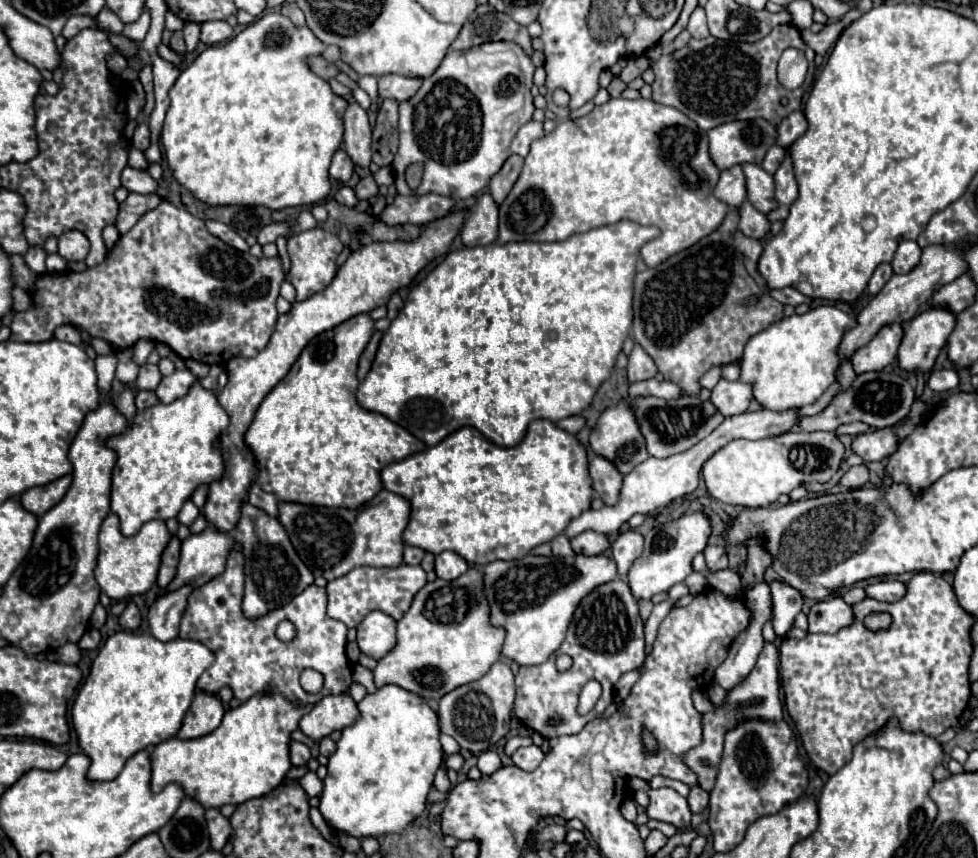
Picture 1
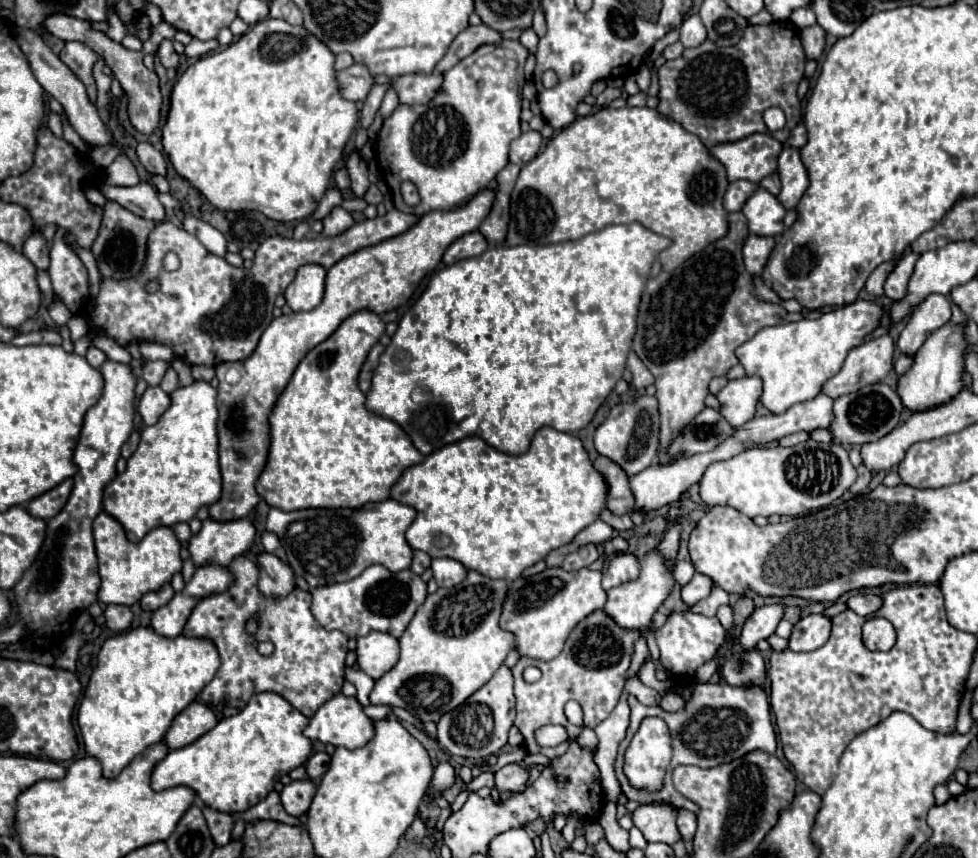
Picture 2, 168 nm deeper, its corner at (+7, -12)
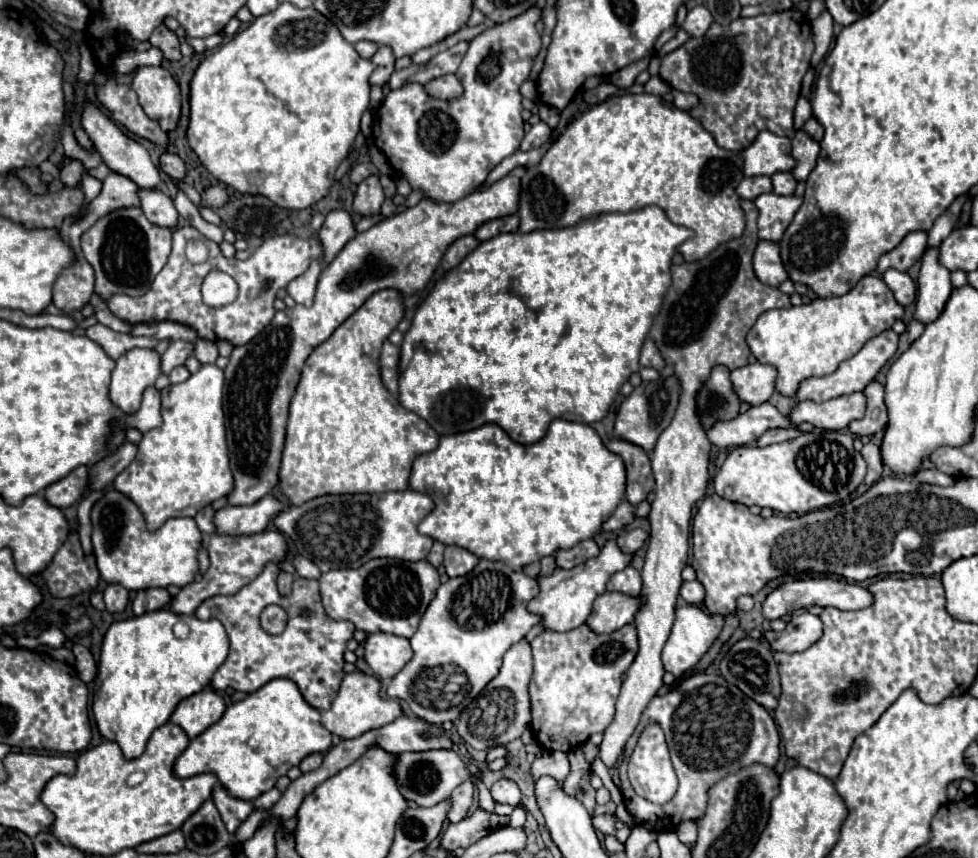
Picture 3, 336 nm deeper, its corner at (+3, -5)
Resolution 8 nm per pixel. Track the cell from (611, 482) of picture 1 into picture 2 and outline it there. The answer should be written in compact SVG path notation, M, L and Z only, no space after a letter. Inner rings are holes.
M598 456L594 460L594 468L602 472L608 482L608 504L606 506L618 516L630 514L634 510L634 494L628 484L630 480L628 474L616 462L610 462L610 458L606 456Z

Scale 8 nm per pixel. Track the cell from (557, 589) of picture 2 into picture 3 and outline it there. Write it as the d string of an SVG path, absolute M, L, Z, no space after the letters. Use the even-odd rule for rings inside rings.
M608 541L602 547L598 557L592 557L586 563L572 567L572 569L556 567L552 575L542 575L538 579L540 593L528 603L528 611L540 617L540 623L544 625L546 631L556 631L556 633L572 631L588 619L594 599L606 591L606 583L608 583L610 575L620 571L628 563L630 563L630 557L626 553L622 553L614 541Z

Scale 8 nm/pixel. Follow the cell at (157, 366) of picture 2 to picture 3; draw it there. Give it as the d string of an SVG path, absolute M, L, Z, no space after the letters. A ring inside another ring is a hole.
M174 341L174 343L170 343L170 347L160 357L162 373L168 375L174 367L184 365L184 361L186 361L186 357L190 353L192 353L192 343L188 343L188 341Z

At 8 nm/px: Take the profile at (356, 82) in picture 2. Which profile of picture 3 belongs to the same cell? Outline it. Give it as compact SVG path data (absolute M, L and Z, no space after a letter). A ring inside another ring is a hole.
M382 45L382 47L378 47L378 51L372 55L370 61L376 65L374 73L370 75L370 85L384 85L384 83L390 79L392 71L394 71L394 61L396 61L396 59L394 59L392 51Z

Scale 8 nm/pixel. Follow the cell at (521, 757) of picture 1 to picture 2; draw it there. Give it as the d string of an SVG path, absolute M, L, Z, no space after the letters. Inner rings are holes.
M508 764L496 772L496 790L500 794L514 794L524 790L524 782L528 780L528 772L516 764Z

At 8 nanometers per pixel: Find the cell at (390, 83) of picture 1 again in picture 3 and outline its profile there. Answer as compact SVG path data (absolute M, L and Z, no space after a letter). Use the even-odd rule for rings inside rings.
M442 75L424 85L426 93L436 99L454 99L462 93L462 85L458 83L456 75Z

